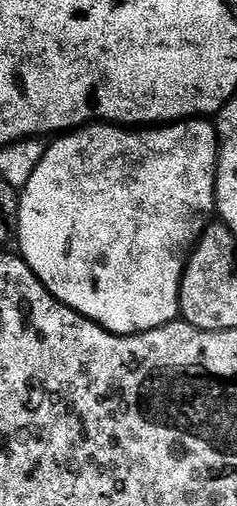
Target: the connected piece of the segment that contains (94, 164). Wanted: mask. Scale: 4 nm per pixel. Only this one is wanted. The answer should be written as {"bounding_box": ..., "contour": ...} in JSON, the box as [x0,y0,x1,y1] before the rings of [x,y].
{"bounding_box":[16,119,218,335],"contour":[[[191,119],[188,121],[176,121],[167,123],[157,127],[127,127],[124,125],[111,125],[109,123],[91,123],[82,126],[80,129],[73,130],[68,133],[55,136],[53,140],[47,144],[46,154],[40,161],[32,173],[32,177],[28,179],[28,183],[20,189],[18,199],[18,227],[16,230],[16,246],[17,252],[28,263],[28,267],[32,267],[32,271],[46,285],[46,289],[53,295],[57,301],[62,301],[68,308],[75,309],[81,317],[86,317],[89,321],[95,321],[96,324],[102,325],[109,333],[120,333],[129,335],[131,333],[143,333],[144,331],[152,331],[156,327],[164,327],[170,321],[179,320],[178,300],[180,299],[180,287],[182,286],[182,276],[186,270],[186,262],[190,259],[190,254],[194,252],[194,247],[198,240],[202,237],[207,225],[211,224],[212,218],[216,213],[216,187],[218,186],[218,131],[215,122],[210,119]]]}

